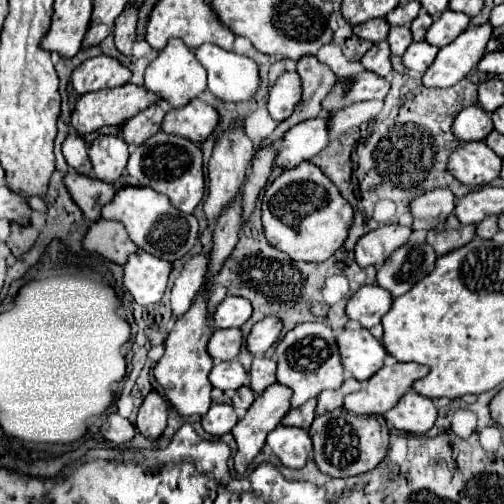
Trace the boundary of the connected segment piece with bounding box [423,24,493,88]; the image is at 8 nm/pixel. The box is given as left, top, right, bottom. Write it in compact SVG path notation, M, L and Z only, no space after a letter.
M491 24L469 26L465 32L459 34L459 38L443 46L435 62L423 74L423 84L429 88L447 88L463 80L471 72L471 68L477 66L477 62L483 58L491 30Z

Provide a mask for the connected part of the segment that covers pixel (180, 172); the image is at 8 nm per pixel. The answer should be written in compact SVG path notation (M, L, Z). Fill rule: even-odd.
M163 130L147 138L145 144L137 146L131 152L129 162L127 162L127 172L139 182L139 186L149 186L155 192L165 194L171 200L171 204L175 204L175 208L179 208L185 214L193 214L195 206L201 202L203 192L205 192L201 148L191 140L165 134Z

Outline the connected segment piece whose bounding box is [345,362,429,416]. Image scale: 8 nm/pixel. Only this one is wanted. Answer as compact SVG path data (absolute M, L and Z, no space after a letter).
M415 362L383 366L367 380L363 390L345 396L345 408L353 414L383 414L397 404L397 400L413 386L415 380L427 376L427 372L429 368Z

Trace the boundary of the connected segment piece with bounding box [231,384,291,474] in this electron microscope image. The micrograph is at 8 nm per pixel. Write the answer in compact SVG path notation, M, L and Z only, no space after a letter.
M273 384L273 386L267 386L263 394L259 394L255 398L255 402L251 404L251 408L247 410L247 414L233 426L231 434L237 442L237 454L235 454L235 470L237 474L243 474L247 470L247 466L255 460L255 456L263 450L263 444L265 444L265 438L267 434L281 422L281 418L291 410L289 406L289 400L291 400L291 390L287 386L281 386L281 384Z

